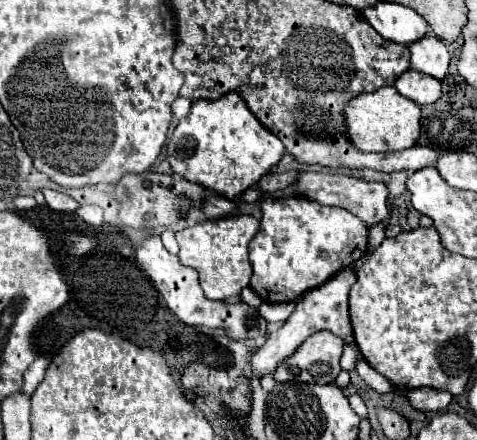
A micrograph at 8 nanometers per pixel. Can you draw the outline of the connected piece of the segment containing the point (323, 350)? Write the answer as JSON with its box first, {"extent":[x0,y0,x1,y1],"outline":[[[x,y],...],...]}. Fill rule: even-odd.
{"extent":[274,332,344,384],"outline":[[[316,332],[310,336],[296,354],[284,360],[274,378],[278,382],[296,380],[296,382],[314,382],[314,384],[334,384],[340,374],[340,356],[344,350],[342,338],[332,332]]]}

